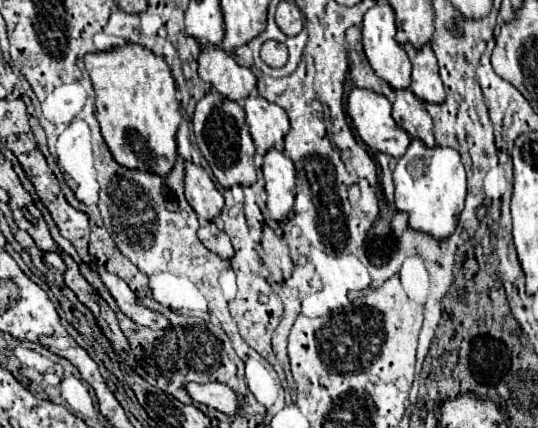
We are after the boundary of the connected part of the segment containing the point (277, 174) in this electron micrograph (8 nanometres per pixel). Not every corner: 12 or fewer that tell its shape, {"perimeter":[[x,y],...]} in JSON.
{"perimeter":[[269,148],[263,156],[267,208],[281,222],[293,210],[295,166]]}

